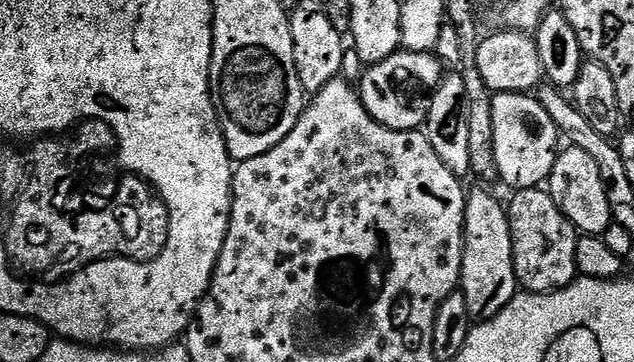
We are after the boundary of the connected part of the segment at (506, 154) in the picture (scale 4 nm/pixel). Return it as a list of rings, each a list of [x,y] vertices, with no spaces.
[[[497,92],[492,97],[494,110],[494,158],[498,166],[499,183],[509,184],[509,189],[539,188],[549,179],[558,153],[556,143],[562,140],[562,134],[556,129],[554,118],[542,110],[535,95],[523,92]]]

